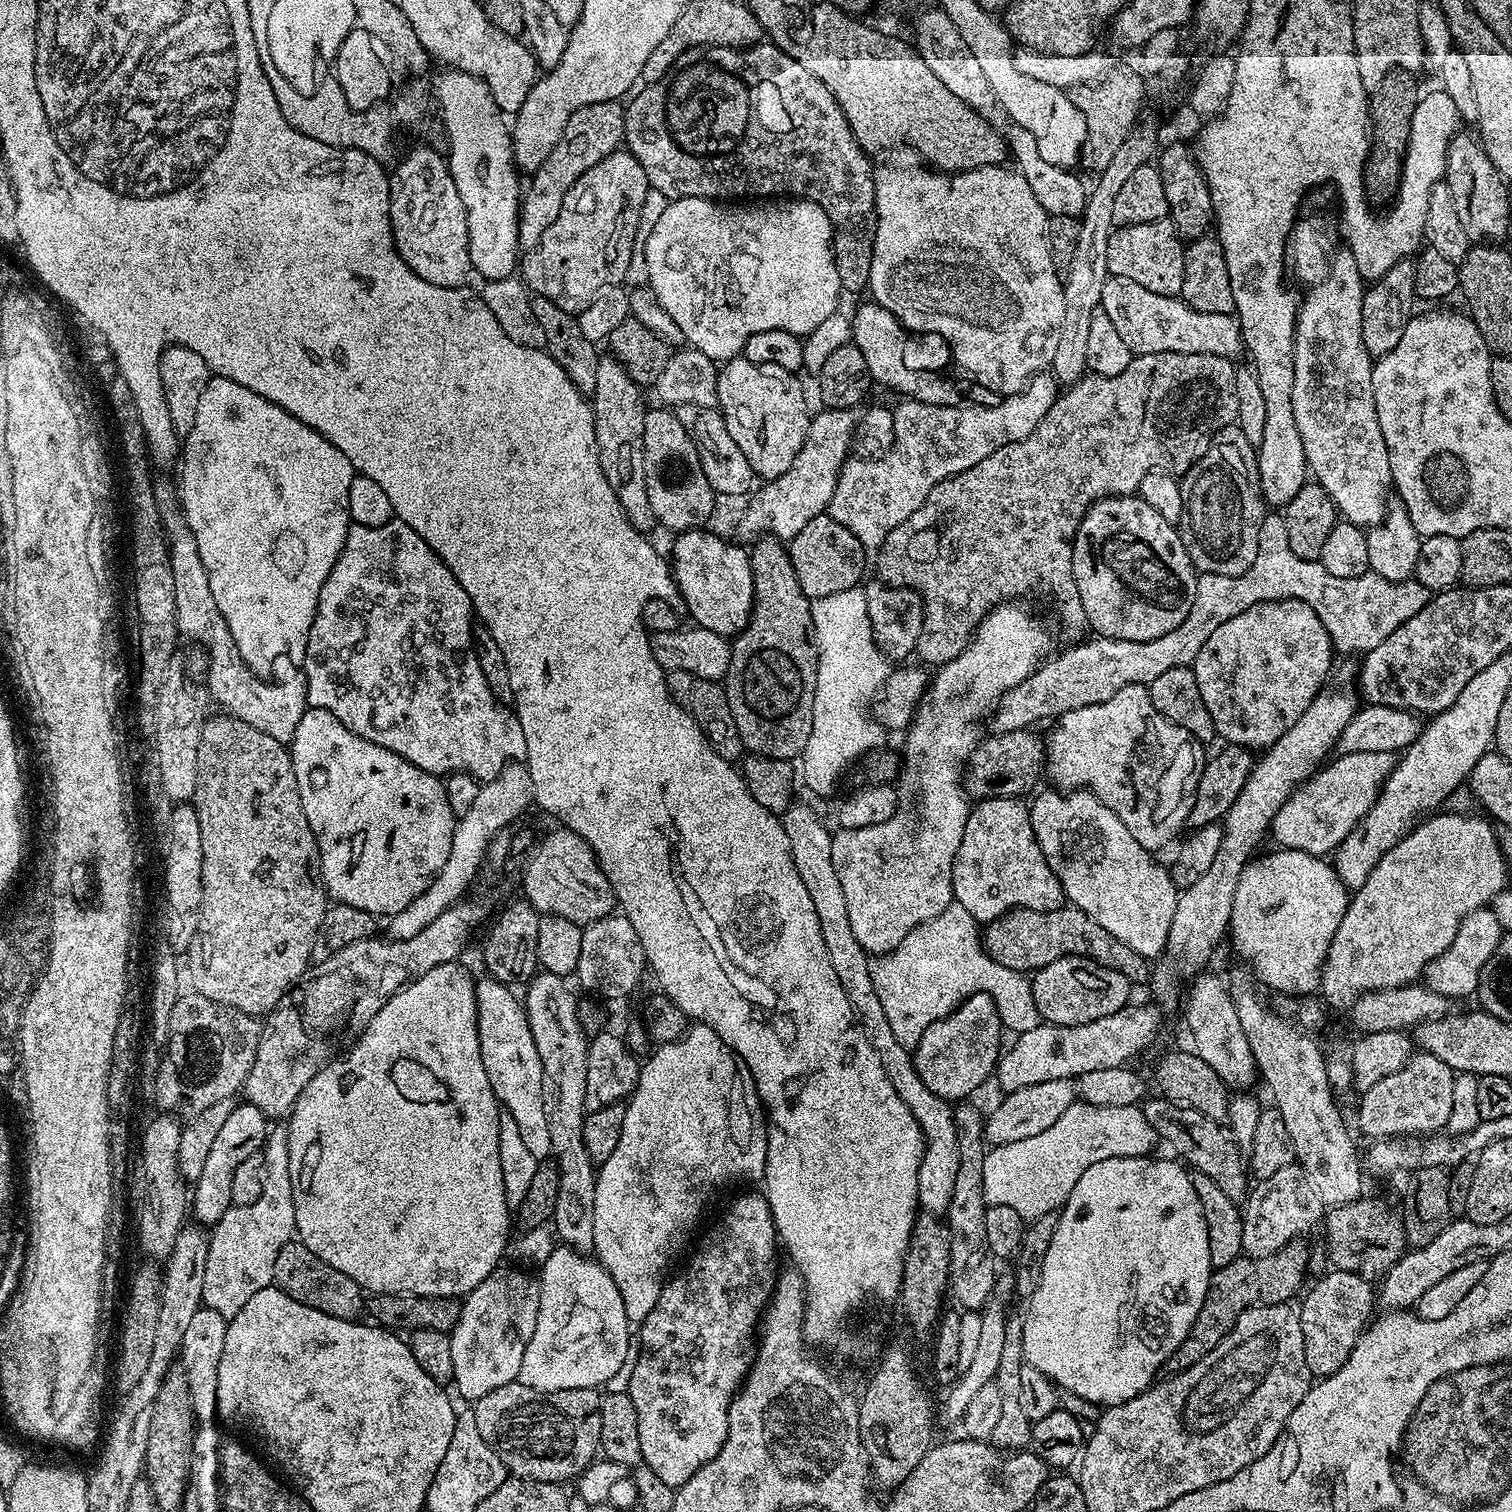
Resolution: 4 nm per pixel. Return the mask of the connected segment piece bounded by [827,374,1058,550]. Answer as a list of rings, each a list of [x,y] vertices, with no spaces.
[[[1039,374],[1028,381],[1020,392],[1011,396],[1005,396],[999,402],[1001,404],[968,404],[965,408],[955,408],[955,403],[927,404],[915,398],[908,398],[905,404],[896,408],[896,413],[891,413],[890,427],[894,433],[891,448],[879,458],[849,458],[845,460],[844,467],[840,470],[840,477],[834,486],[834,494],[828,503],[827,515],[834,522],[846,526],[854,538],[863,544],[865,549],[876,550],[884,543],[884,540],[914,510],[926,502],[930,490],[938,481],[945,480],[951,476],[959,476],[960,473],[970,470],[982,458],[994,454],[1002,446],[1010,442],[1018,442],[1026,438],[1042,422],[1044,415],[1052,408],[1052,403],[1058,395],[1058,384],[1051,375]]]

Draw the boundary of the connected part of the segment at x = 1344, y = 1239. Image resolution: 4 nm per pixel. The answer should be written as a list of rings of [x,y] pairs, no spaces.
[[[1361,1198],[1328,1208],[1322,1220],[1328,1231],[1326,1256],[1337,1272],[1358,1274],[1363,1280],[1376,1282],[1383,1278],[1406,1252],[1404,1221],[1401,1213],[1380,1200]]]

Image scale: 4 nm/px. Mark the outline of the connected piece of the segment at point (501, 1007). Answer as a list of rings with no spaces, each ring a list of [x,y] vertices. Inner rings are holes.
[[[491,978],[476,980],[476,1017],[478,1018],[478,1038],[482,1066],[486,1066],[486,1078],[490,1078],[490,1086],[494,1090],[497,1101],[503,1111],[518,1122],[518,1130],[522,1133],[522,1142],[526,1150],[534,1154],[537,1160],[543,1161],[552,1156],[550,1146],[550,1122],[544,1109],[544,1087],[542,1086],[542,1058],[538,1058],[538,1046],[534,1046],[534,1034],[530,1034],[530,1022],[524,1012],[524,1006],[519,995],[515,996],[513,989],[507,984]]]

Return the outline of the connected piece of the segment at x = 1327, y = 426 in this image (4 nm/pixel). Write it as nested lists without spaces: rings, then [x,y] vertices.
[[[1341,266],[1334,267],[1330,277],[1319,281],[1320,292],[1316,292],[1308,301],[1299,305],[1296,313],[1296,335],[1292,338],[1292,357],[1294,358],[1294,386],[1292,387],[1292,418],[1298,426],[1298,432],[1302,436],[1304,457],[1307,458],[1307,469],[1314,474],[1313,479],[1321,484],[1330,494],[1336,504],[1337,511],[1343,519],[1350,521],[1363,528],[1369,528],[1380,524],[1387,512],[1392,483],[1392,471],[1390,470],[1389,451],[1386,450],[1385,438],[1382,437],[1381,426],[1378,424],[1377,407],[1374,406],[1374,382],[1372,381],[1373,357],[1369,356],[1366,346],[1362,342],[1362,302],[1364,297],[1361,293],[1350,294],[1346,287],[1350,284],[1346,272]]]

